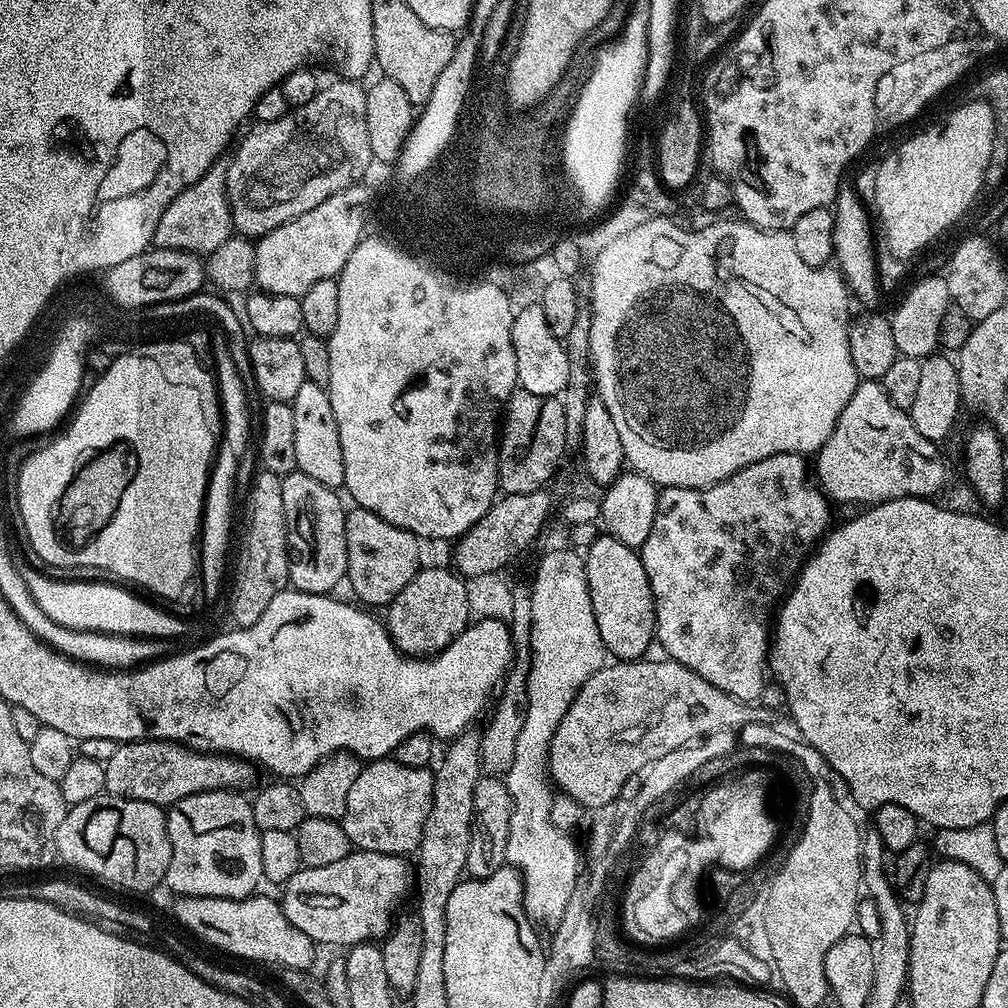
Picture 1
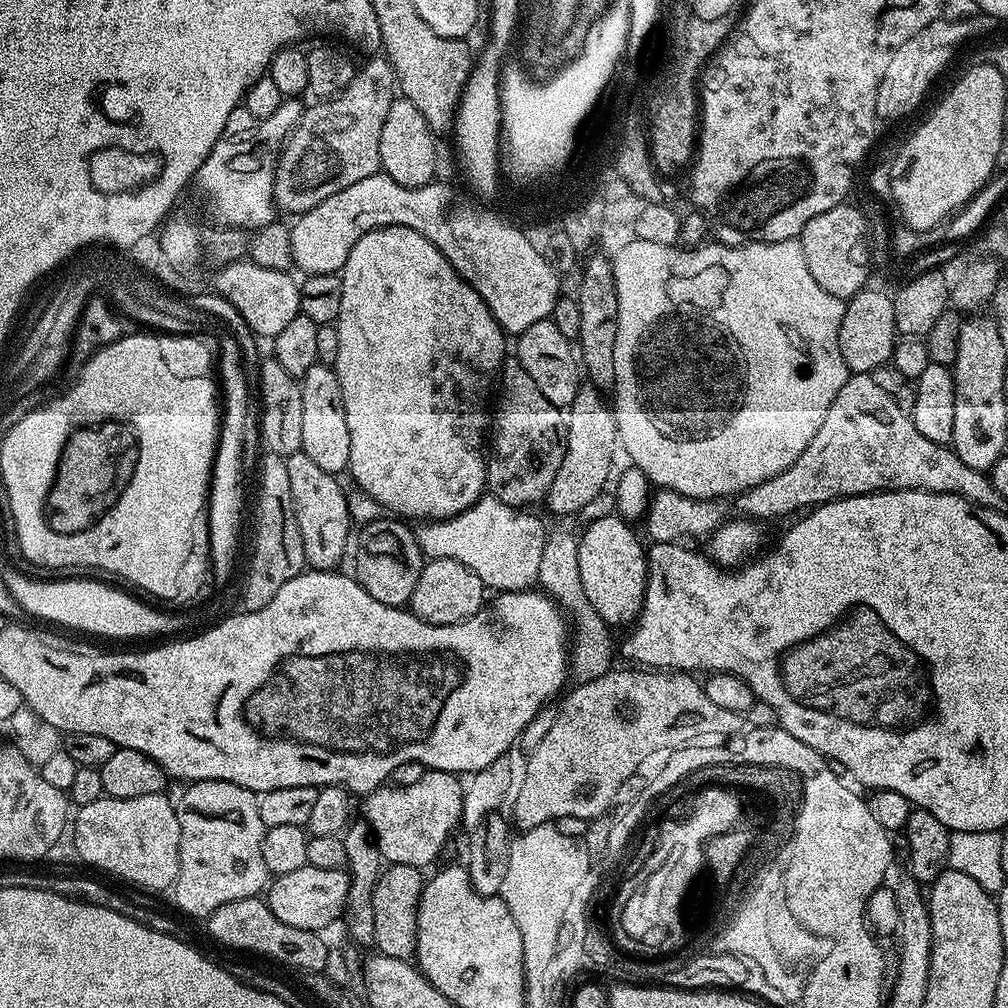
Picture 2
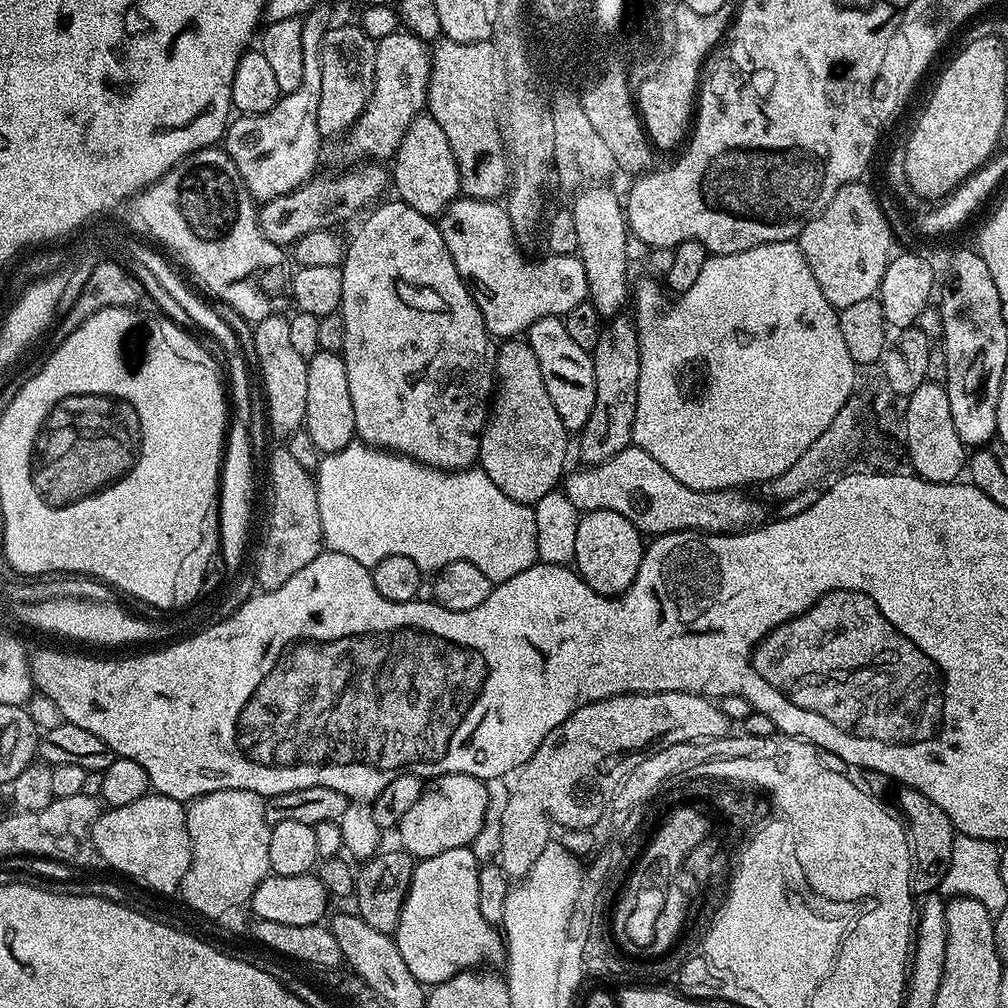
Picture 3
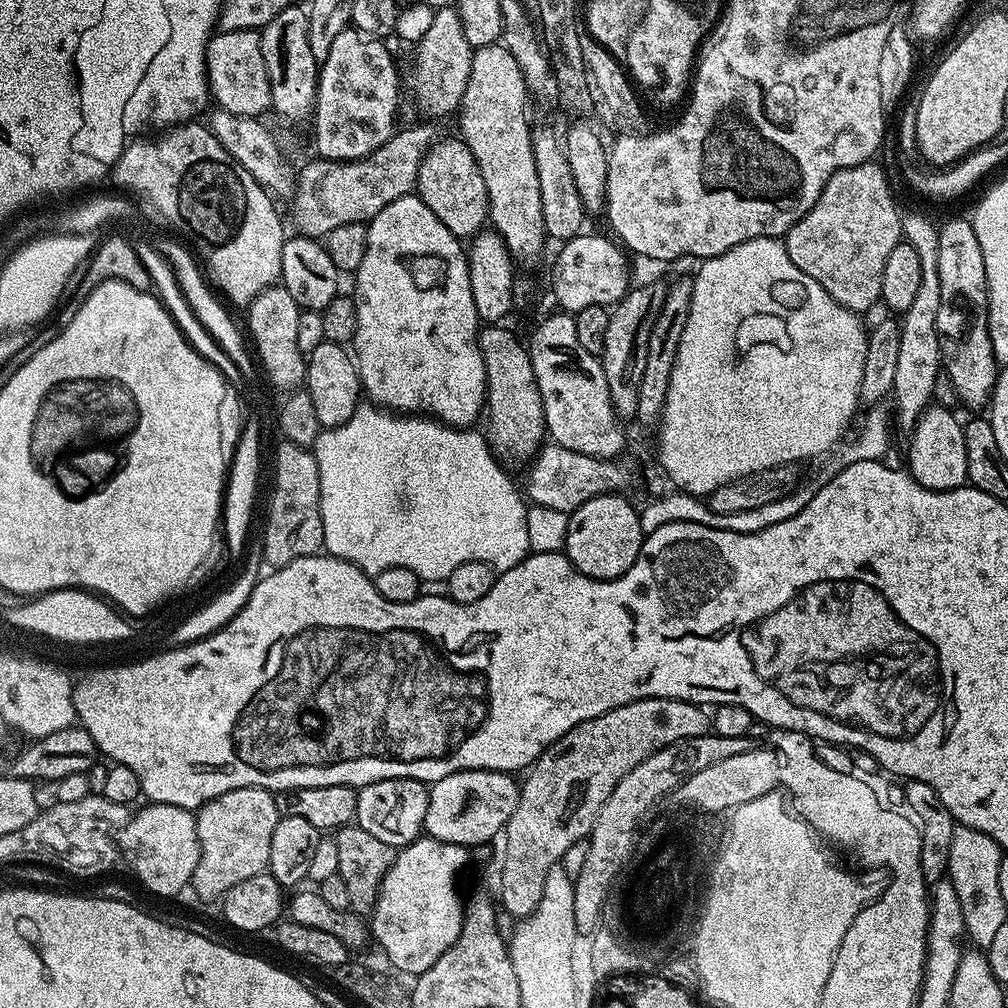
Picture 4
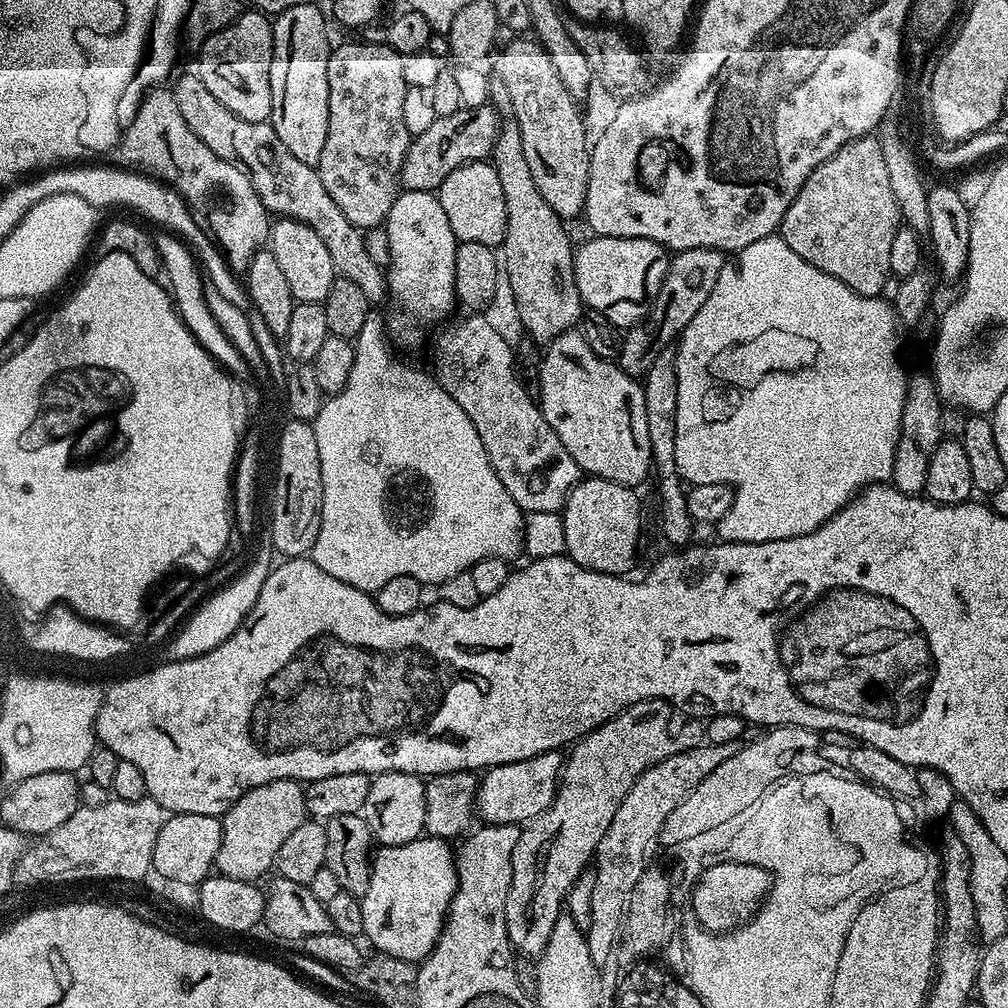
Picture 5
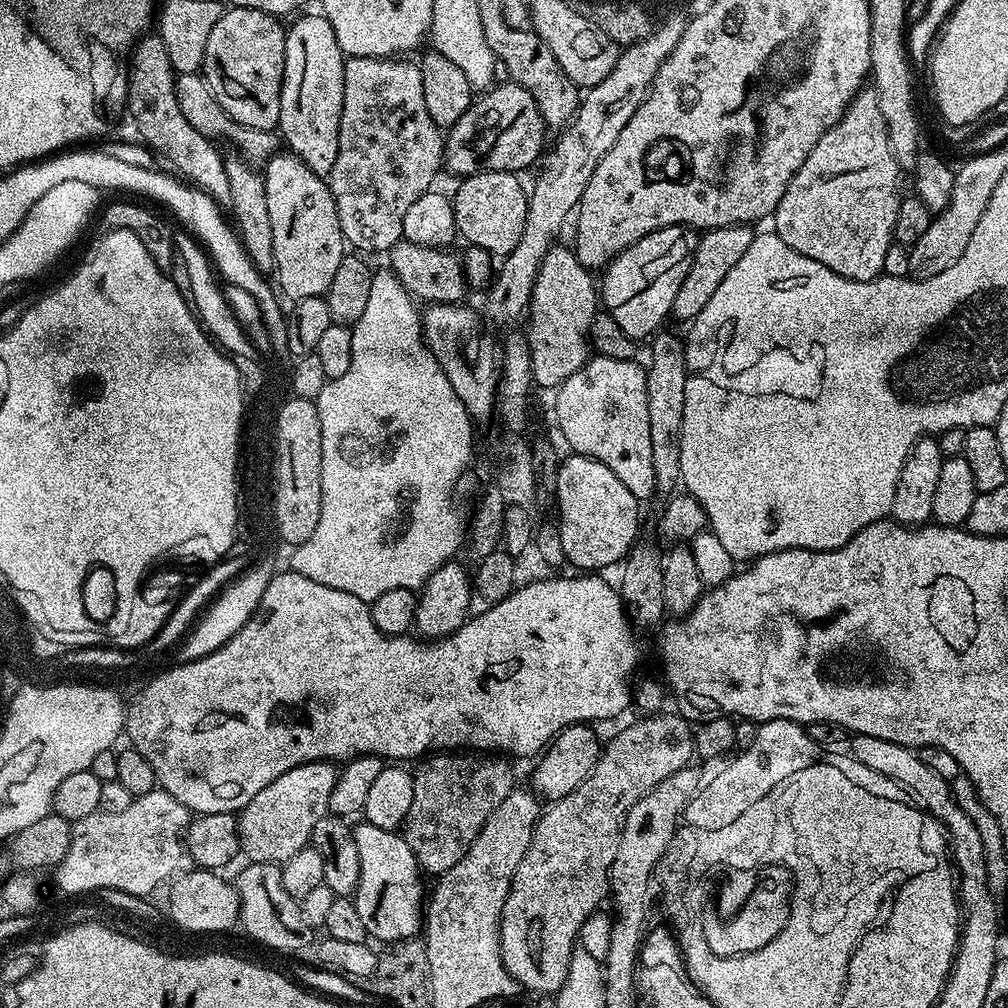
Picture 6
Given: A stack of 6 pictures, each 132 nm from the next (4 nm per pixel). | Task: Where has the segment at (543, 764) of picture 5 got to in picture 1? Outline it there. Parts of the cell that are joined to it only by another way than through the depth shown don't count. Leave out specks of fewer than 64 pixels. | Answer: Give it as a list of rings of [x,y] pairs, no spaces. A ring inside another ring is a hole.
[[[385,758],[365,763],[361,767],[350,794],[346,794],[346,810],[342,823],[346,838],[350,838],[353,849],[362,852],[377,852],[391,856],[407,857],[408,852],[415,853],[424,837],[426,818],[430,814],[432,795],[434,794],[434,775],[428,768],[411,768],[402,766],[394,758]]]

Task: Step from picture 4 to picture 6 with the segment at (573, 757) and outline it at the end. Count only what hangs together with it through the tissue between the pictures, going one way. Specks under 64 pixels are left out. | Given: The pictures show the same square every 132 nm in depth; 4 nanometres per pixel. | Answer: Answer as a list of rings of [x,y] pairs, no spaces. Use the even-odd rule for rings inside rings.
[[[668,710],[661,711],[659,714],[648,714],[640,719],[644,720],[636,720],[633,724],[626,725],[609,744],[607,741],[601,747],[600,757],[594,766],[594,770],[573,792],[566,794],[566,798],[551,801],[541,811],[540,820],[536,823],[536,829],[530,838],[530,846],[526,846],[526,854],[522,854],[522,862],[518,862],[518,870],[516,871],[515,878],[512,880],[510,894],[506,894],[506,902],[502,906],[502,914],[500,915],[500,953],[502,953],[502,962],[506,966],[508,973],[520,983],[521,988],[527,990],[529,993],[555,994],[560,991],[560,987],[566,982],[566,974],[570,970],[572,950],[577,947],[582,922],[603,905],[600,904],[603,900],[605,903],[609,899],[608,875],[612,869],[614,854],[618,854],[618,846],[616,843],[620,841],[620,828],[624,825],[626,814],[632,809],[634,802],[638,802],[638,798],[642,798],[650,790],[654,790],[654,786],[658,786],[658,782],[670,778],[670,774],[678,774],[678,770],[687,768],[693,763],[694,749],[692,746],[692,733],[694,728],[691,723],[679,714],[673,714],[671,716]]]

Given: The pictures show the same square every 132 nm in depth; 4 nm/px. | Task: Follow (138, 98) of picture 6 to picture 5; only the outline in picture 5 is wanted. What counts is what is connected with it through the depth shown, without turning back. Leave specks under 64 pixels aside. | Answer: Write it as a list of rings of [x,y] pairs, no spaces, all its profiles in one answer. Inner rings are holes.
[[[167,87],[152,88],[140,99],[130,126],[120,138],[119,152],[125,165],[163,182],[183,198],[194,222],[216,241],[229,268],[247,269],[254,254],[265,247],[270,236],[270,213],[258,198],[247,171],[218,158],[186,126],[186,118],[182,118],[178,102],[174,102],[174,94]]]

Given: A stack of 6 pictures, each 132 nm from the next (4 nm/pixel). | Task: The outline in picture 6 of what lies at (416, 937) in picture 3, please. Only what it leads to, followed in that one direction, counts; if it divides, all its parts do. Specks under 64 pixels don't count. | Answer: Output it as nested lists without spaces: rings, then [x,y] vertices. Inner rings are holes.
[[[367,822],[357,823],[352,833],[358,846],[360,867],[354,899],[362,926],[366,926],[373,941],[409,940],[421,931],[422,905],[426,900],[426,888],[424,892],[420,885],[422,869],[416,863],[410,846],[399,831],[382,830]]]

